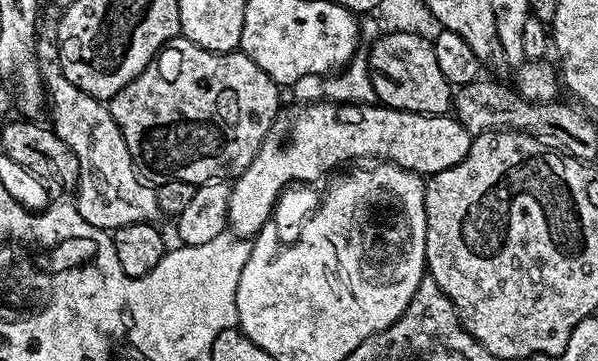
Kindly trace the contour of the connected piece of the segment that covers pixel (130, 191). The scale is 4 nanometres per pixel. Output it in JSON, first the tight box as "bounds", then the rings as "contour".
{"bounds":[37,21,159,229],"contour":[[[53,21],[44,23],[40,24],[37,33],[37,64],[44,83],[48,106],[51,109],[53,106],[53,120],[51,120],[53,131],[69,146],[71,153],[75,153],[79,161],[79,177],[75,188],[77,212],[83,217],[83,221],[87,221],[87,225],[95,225],[100,229],[116,229],[132,223],[153,223],[159,215],[156,190],[148,182],[143,181],[137,168],[134,167],[133,158],[127,149],[127,141],[123,141],[123,133],[119,133],[119,125],[115,125],[108,106],[102,100],[83,93],[83,89],[75,89],[75,85],[71,85],[67,77],[63,77],[57,48],[57,23]]]}

